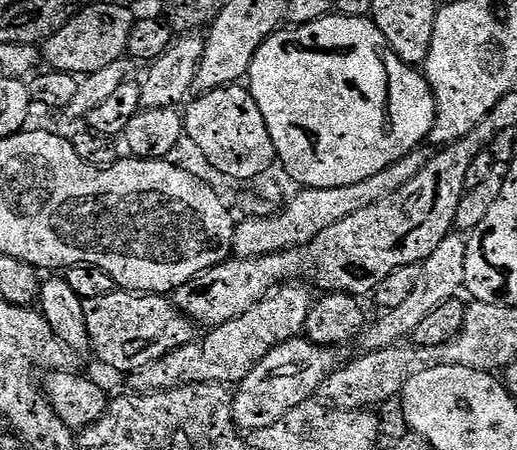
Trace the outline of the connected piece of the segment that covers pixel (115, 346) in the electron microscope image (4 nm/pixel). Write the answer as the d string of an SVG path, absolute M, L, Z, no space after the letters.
M113 291L92 298L84 304L88 323L90 349L110 369L131 375L138 368L156 363L162 356L192 344L196 326L178 310L177 304L166 295L143 295L129 291Z

